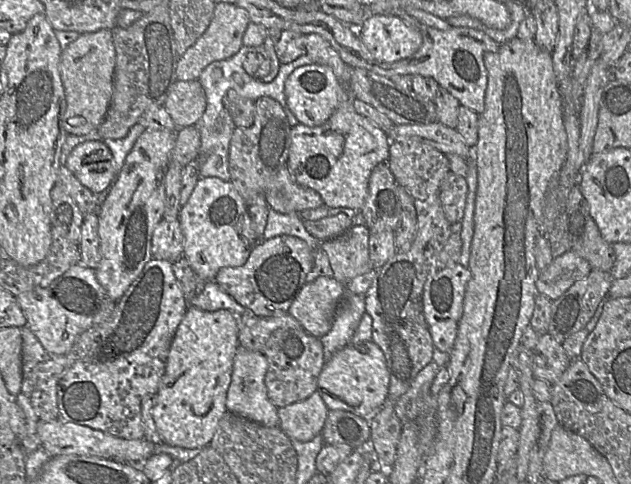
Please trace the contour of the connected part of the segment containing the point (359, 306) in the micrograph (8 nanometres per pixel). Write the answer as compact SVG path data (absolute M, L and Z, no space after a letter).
M346 292L330 331L320 337L326 360L351 343L364 313L364 296Z

